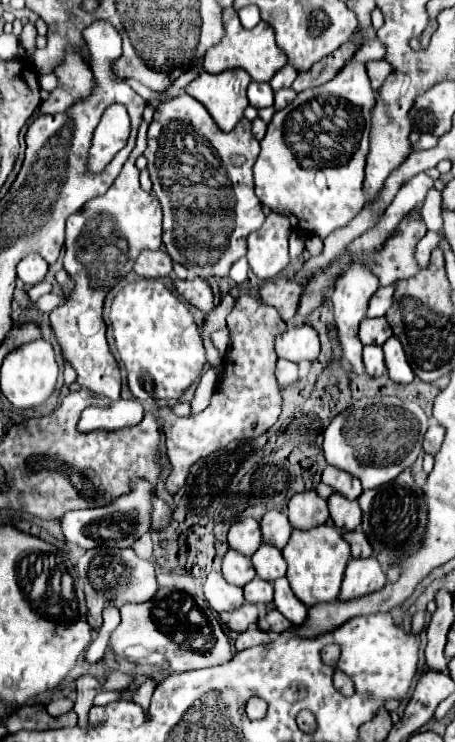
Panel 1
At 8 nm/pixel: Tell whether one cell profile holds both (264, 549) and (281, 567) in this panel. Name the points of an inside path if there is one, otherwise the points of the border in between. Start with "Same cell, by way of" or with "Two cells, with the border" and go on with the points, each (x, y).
Same cell, by way of (273, 556)

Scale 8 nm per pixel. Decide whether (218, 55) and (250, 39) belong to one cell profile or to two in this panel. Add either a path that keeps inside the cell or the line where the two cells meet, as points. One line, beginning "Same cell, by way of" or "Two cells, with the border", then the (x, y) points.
Same cell, by way of (236, 49)

